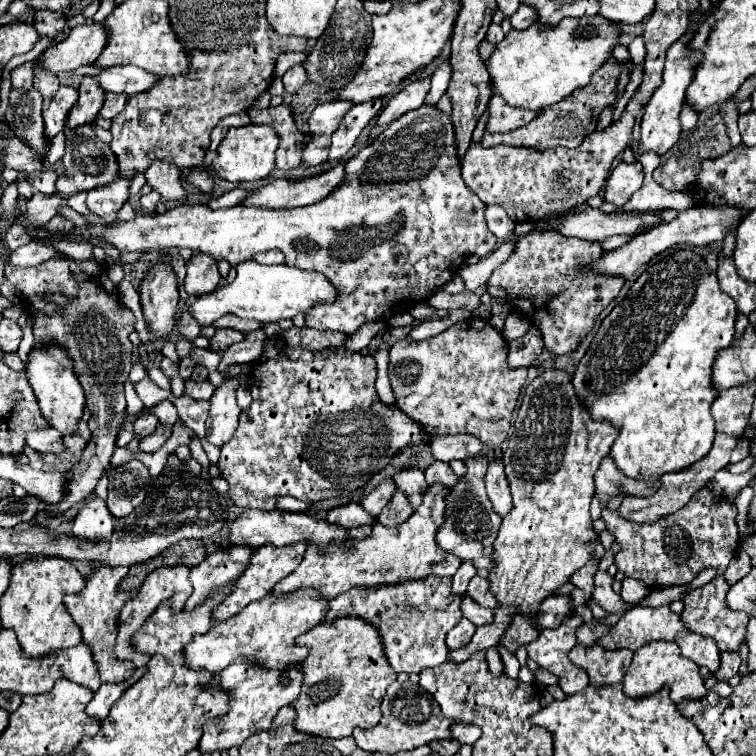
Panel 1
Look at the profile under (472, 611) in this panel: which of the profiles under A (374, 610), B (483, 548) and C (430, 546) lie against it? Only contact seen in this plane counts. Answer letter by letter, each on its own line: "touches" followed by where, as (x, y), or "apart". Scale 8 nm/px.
A: touches (460, 606)
B: apart
C: apart

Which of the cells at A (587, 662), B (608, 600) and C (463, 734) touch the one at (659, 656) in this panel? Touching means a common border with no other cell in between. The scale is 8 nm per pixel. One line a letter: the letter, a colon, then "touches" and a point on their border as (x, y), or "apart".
A: touches (627, 668)
B: apart
C: apart

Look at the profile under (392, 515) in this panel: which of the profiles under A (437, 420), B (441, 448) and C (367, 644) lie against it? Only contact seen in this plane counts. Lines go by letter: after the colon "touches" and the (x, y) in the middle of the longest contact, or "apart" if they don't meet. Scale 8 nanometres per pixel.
A: apart
B: apart
C: apart

